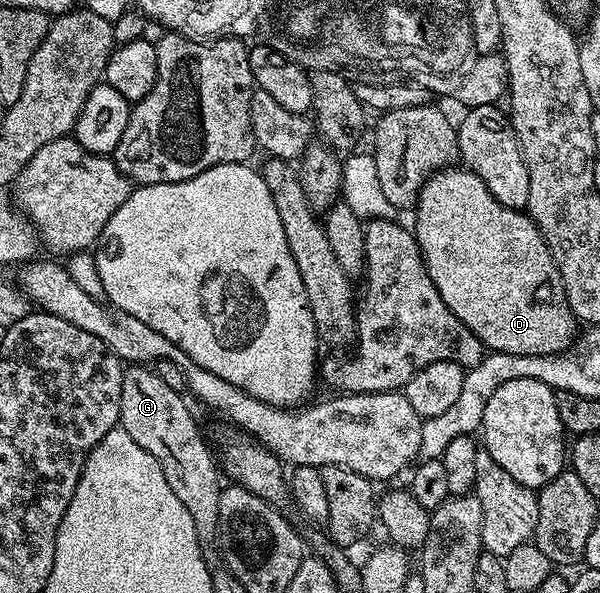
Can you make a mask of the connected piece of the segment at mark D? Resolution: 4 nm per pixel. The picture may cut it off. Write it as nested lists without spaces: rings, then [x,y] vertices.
[[[466,168],[440,170],[432,178],[428,178],[419,193],[419,201],[415,203],[413,213],[415,213],[413,233],[419,245],[419,250],[423,254],[423,263],[427,266],[429,276],[441,296],[441,300],[445,300],[449,312],[453,312],[453,316],[457,316],[457,320],[461,320],[461,324],[465,324],[465,328],[469,328],[469,332],[473,332],[473,336],[477,336],[477,340],[481,340],[488,351],[496,354],[545,356],[546,354],[560,354],[562,350],[568,350],[571,343],[577,337],[577,329],[575,330],[575,326],[577,327],[575,311],[567,305],[561,272],[557,268],[557,264],[553,260],[553,256],[549,252],[545,240],[541,236],[541,232],[530,214],[522,210],[507,208],[505,204],[498,202],[493,196],[493,192],[485,186],[485,180],[481,180],[481,176],[477,176]]]

